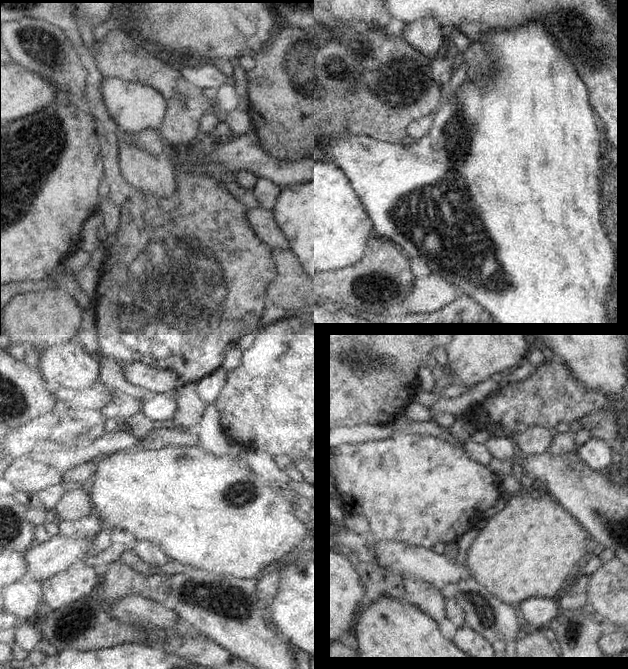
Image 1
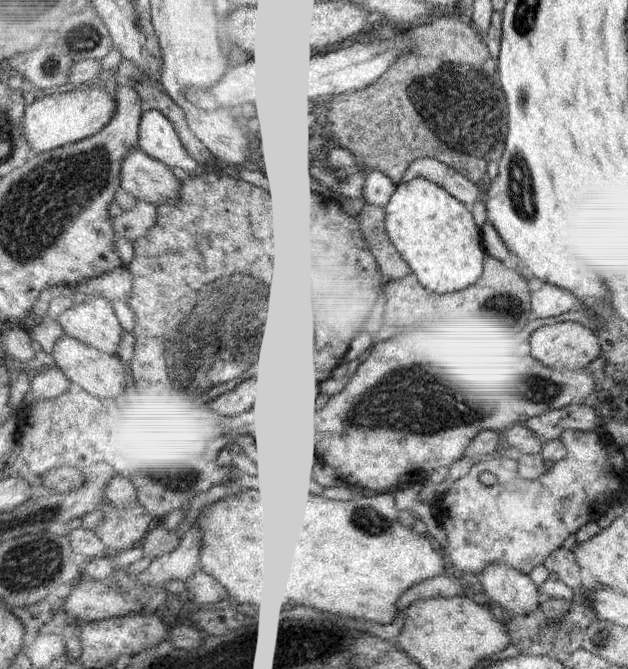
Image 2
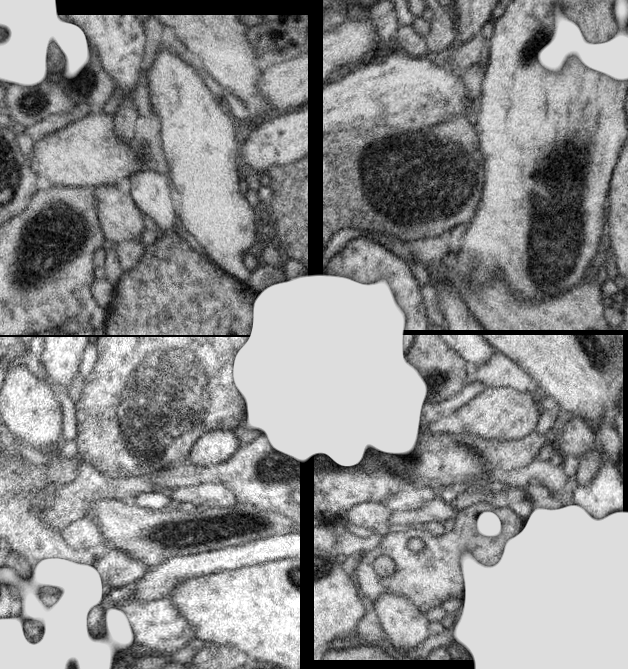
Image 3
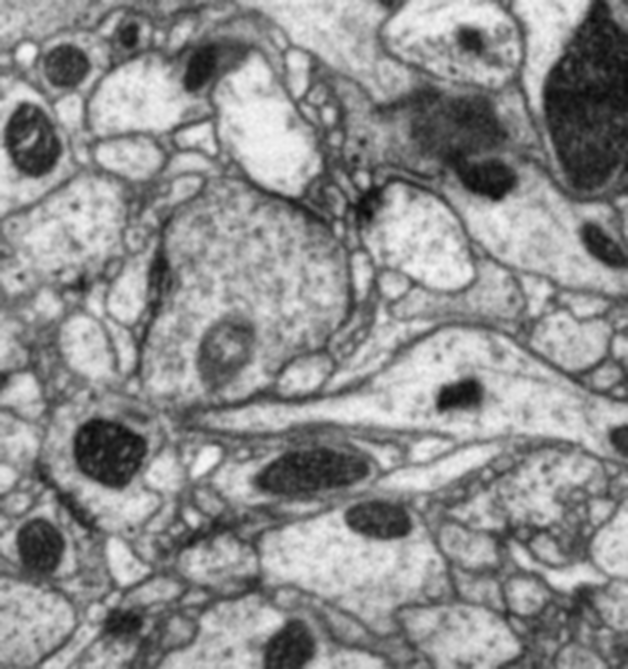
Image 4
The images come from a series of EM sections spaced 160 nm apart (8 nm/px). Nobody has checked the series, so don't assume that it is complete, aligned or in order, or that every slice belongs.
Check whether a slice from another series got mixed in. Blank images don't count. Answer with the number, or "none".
none

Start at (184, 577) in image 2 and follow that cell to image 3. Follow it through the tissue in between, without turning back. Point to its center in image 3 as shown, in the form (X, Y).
(294, 545)

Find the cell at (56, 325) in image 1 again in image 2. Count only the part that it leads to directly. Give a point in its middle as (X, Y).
(95, 323)

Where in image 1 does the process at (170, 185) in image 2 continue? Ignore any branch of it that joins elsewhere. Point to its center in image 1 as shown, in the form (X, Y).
(144, 171)

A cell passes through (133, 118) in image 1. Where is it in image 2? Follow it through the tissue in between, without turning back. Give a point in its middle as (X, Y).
(160, 137)

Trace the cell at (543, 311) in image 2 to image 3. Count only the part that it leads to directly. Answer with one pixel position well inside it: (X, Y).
(500, 371)

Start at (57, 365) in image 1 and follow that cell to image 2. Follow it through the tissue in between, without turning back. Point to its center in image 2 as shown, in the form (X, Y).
(104, 376)

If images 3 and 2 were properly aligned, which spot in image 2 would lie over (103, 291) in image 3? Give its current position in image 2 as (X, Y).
(117, 235)

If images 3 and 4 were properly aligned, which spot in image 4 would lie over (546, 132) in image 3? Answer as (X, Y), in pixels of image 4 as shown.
(570, 70)

